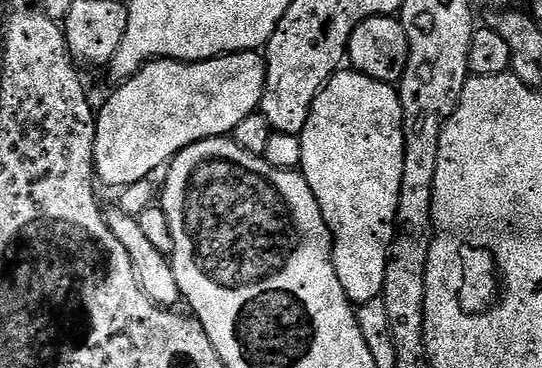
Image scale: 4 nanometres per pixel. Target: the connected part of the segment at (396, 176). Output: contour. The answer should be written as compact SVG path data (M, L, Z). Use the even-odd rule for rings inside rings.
M351 67L341 68L327 83L324 90L316 96L310 107L310 119L306 119L306 127L299 135L302 143L302 163L299 172L304 174L306 183L310 183L310 191L314 191L314 199L318 199L318 207L322 207L322 215L332 233L332 262L338 275L338 283L342 283L342 291L357 306L366 304L368 300L379 298L384 292L386 279L386 263L390 243L396 234L396 212L398 211L398 195L402 191L402 159L404 158L404 120L402 119L402 103L395 84L379 81L365 73L358 73Z

